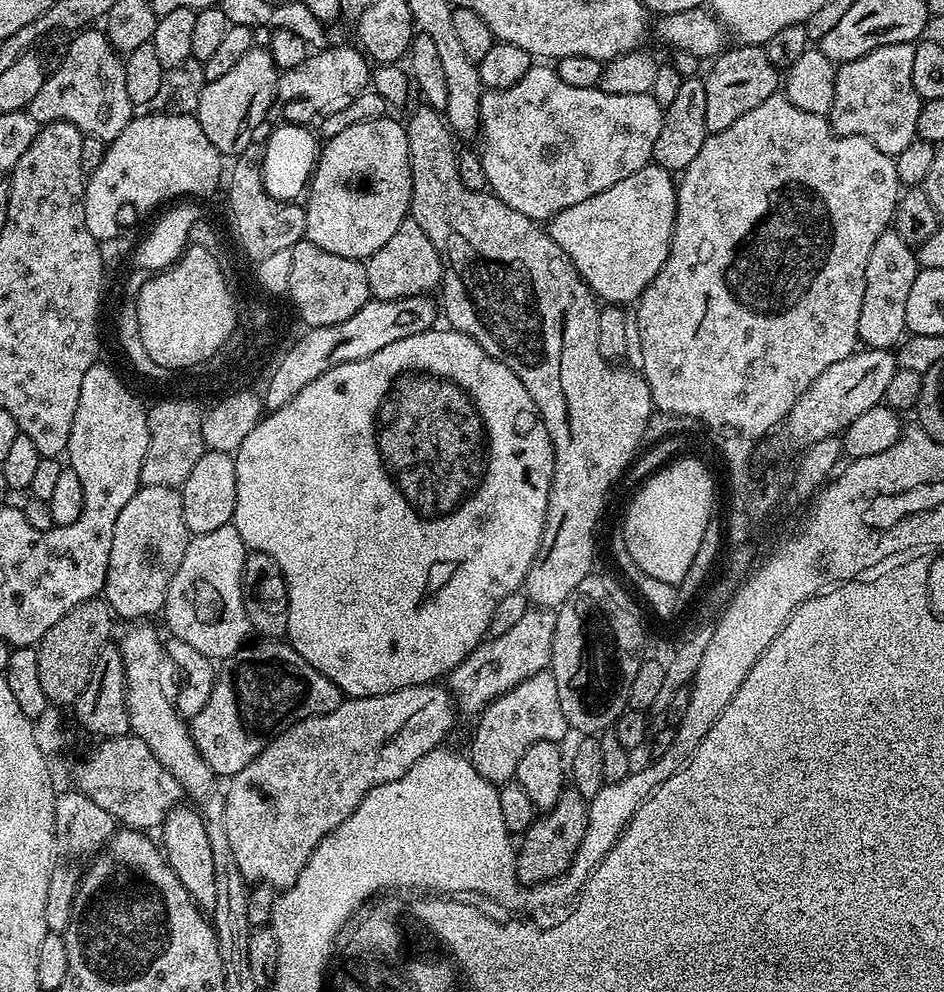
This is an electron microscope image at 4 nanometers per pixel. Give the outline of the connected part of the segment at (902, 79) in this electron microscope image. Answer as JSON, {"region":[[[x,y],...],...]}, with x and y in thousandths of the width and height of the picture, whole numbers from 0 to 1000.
{"region":[[[969,43],[940,44],[922,50],[913,58],[895,60],[886,70],[883,79],[883,105],[876,122],[888,137],[915,137],[934,155],[949,158],[972,138],[975,96],[968,91]]]}

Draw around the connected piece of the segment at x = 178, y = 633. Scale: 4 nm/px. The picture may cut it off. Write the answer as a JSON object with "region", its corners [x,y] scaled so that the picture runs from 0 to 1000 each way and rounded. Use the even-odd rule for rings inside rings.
{"region":[[[246,528],[235,530],[231,534],[222,534],[222,538],[203,540],[197,550],[197,558],[193,558],[193,571],[189,571],[174,604],[172,622],[174,621],[175,627],[178,628],[178,633],[182,636],[181,640],[188,645],[206,651],[210,659],[224,661],[229,667],[236,666],[254,656],[260,652],[262,645],[258,644],[265,641],[265,630],[258,614],[256,588],[256,578],[261,573],[258,556],[261,557],[258,543]]]}

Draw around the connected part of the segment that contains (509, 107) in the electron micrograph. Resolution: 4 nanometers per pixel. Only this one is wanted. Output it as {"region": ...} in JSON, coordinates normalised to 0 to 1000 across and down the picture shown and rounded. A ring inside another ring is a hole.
{"region":[[[564,68],[554,79],[539,89],[514,92],[508,100],[508,128],[513,137],[511,160],[517,190],[536,208],[557,216],[557,220],[579,224],[595,212],[638,196],[650,183],[676,175],[692,164],[691,152],[701,132],[703,110],[693,103],[690,93],[684,95],[646,95],[632,87],[613,89],[600,87],[591,79],[588,68]]]}

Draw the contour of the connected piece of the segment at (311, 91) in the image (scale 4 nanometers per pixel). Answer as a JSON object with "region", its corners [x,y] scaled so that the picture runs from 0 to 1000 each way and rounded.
{"region":[[[380,47],[351,48],[332,51],[320,67],[298,72],[292,82],[292,101],[305,105],[308,101],[323,101],[339,115],[362,111],[375,103],[375,99],[391,88],[390,65],[392,60]]]}

